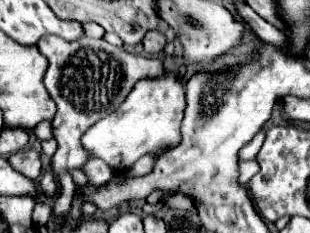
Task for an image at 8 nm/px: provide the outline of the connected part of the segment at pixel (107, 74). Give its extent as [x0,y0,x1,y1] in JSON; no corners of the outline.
[38,37,164,217]

